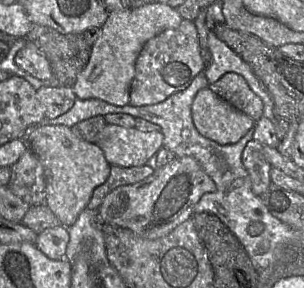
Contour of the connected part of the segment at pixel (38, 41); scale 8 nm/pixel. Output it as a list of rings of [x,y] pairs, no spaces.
[[[32,24],[26,41],[33,43],[50,63],[53,77],[63,86],[72,87],[87,66],[92,45],[82,33],[62,34],[55,29]]]

